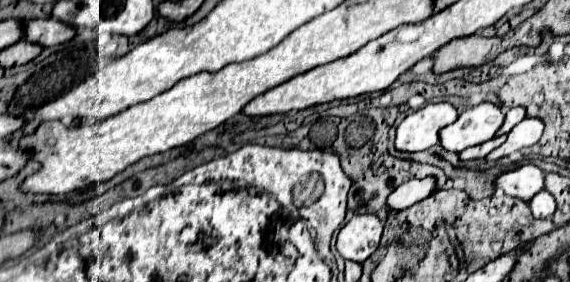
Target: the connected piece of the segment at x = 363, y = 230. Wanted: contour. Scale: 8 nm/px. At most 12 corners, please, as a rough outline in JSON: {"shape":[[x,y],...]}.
{"shape":[[355,214],[337,236],[345,260],[365,262],[379,246],[383,222]]}

